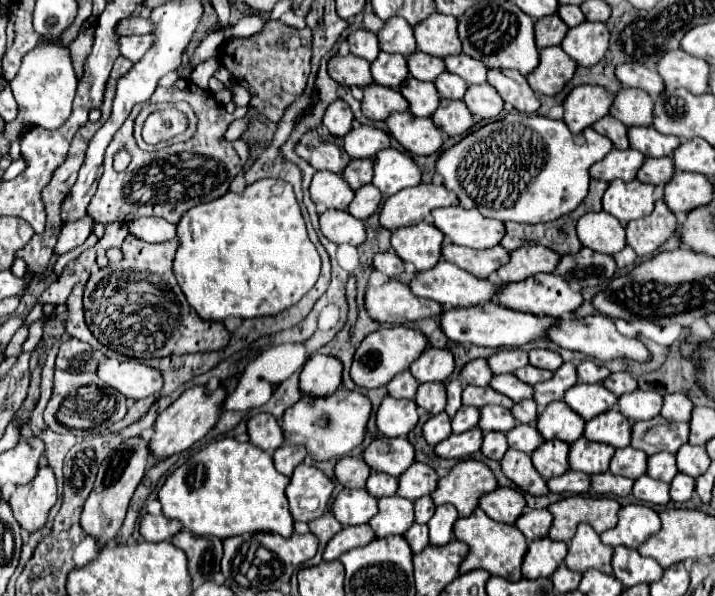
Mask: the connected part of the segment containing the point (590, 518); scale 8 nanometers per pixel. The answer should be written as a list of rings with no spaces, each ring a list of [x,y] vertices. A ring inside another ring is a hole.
[[[569,496],[559,502],[553,502],[547,510],[553,514],[549,538],[569,542],[579,522],[587,522],[595,528],[597,534],[613,528],[617,524],[619,502],[613,498]]]

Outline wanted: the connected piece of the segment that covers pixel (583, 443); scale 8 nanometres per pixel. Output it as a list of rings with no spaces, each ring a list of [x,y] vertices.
[[[587,438],[575,440],[575,444],[571,444],[569,466],[571,466],[571,470],[579,470],[585,474],[607,472],[613,452],[615,452],[615,448],[611,448],[609,444],[591,442]]]

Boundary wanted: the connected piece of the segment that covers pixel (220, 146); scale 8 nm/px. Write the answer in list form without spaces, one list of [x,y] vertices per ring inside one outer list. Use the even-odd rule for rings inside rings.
[[[179,78],[171,88],[159,86],[149,102],[175,102],[175,100],[185,100],[197,114],[199,122],[195,136],[189,138],[187,142],[171,144],[169,148],[145,152],[137,146],[133,138],[133,124],[143,104],[135,106],[105,150],[105,162],[103,162],[105,170],[99,180],[99,188],[87,208],[87,214],[93,218],[95,224],[131,222],[141,216],[161,216],[167,222],[177,224],[179,218],[189,208],[223,196],[229,190],[231,180],[243,170],[249,156],[247,144],[243,140],[235,142],[223,140],[223,132],[235,120],[233,114],[225,112],[225,108],[221,108],[207,90],[201,90],[191,80],[183,78]],[[119,148],[127,148],[131,152],[131,164],[125,172],[115,172],[111,166],[113,162],[111,156]]]

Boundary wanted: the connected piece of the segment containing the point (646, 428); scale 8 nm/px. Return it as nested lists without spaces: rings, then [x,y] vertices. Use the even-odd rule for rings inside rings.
[[[655,416],[645,422],[631,424],[631,446],[643,450],[647,456],[657,452],[677,452],[689,434],[689,424],[677,424],[663,420],[663,416]]]

